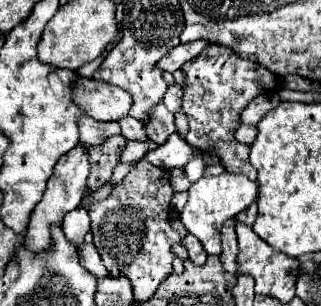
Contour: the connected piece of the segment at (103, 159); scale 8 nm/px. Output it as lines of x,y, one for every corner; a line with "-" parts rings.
115,135
109,137
103,145
87,145
87,153
89,153
89,189
97,191
99,187
103,187
103,183
107,183
113,175
113,169
121,163
121,155
123,149
127,145
127,139
123,135

